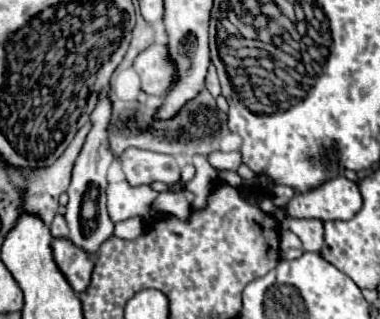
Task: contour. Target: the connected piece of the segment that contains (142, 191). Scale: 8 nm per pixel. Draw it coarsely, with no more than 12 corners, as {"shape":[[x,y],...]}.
{"shape":[[114,160],[107,174],[107,211],[113,223],[147,217],[159,195],[129,185]]}

